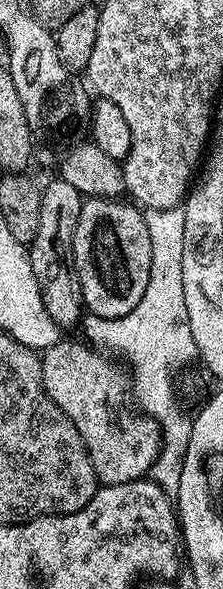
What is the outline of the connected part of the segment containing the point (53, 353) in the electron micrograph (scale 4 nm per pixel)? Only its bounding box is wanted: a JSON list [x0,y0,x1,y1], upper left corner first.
[41,339,162,485]

